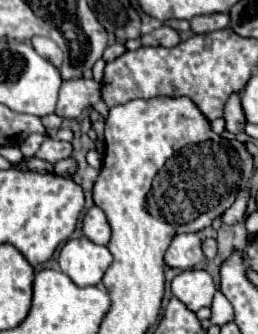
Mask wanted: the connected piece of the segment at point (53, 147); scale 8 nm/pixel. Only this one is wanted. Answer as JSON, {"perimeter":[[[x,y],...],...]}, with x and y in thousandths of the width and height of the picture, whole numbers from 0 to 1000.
{"perimeter":[[[182,404],[136,470],[174,476],[190,488],[221,488],[221,482],[267,470],[275,458],[283,458],[283,434],[267,422],[221,422],[221,416],[205,416],[205,410]]]}

